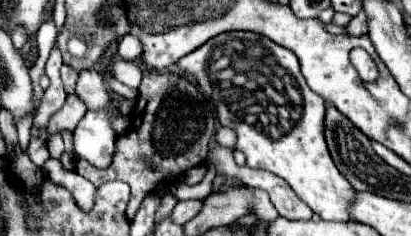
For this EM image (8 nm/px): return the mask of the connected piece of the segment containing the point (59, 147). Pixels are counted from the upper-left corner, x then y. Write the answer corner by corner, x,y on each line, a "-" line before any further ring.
51,135
49,141
47,141
47,149
49,149
53,159
61,159
61,155
63,155
63,139
61,139
61,135

